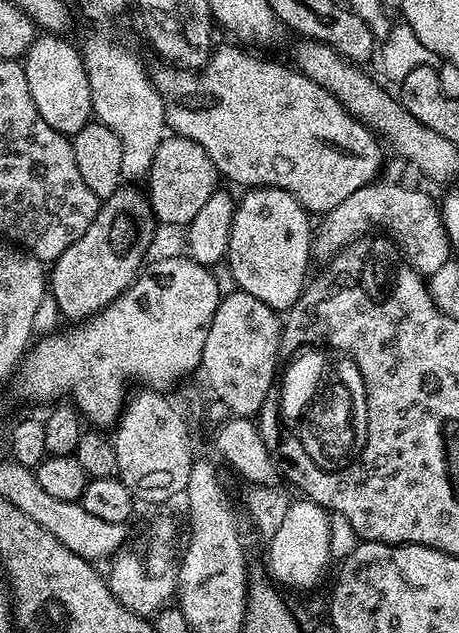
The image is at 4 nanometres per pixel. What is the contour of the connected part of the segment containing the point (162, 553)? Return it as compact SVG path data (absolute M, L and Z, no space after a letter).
M165 517L153 519L145 531L149 535L149 539L145 545L144 556L135 551L129 551L129 549L122 550L110 562L110 565L112 565L110 571L107 571L107 578L110 591L127 610L151 617L159 610L166 608L170 602L168 600L170 598L172 600L176 596L178 590L179 549L175 547L175 525L171 520Z

